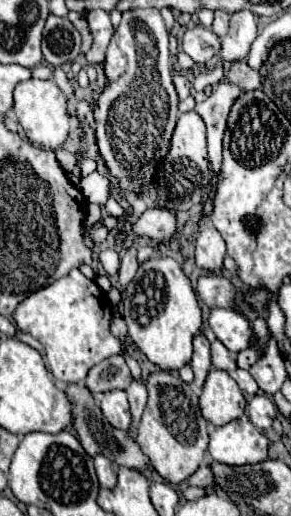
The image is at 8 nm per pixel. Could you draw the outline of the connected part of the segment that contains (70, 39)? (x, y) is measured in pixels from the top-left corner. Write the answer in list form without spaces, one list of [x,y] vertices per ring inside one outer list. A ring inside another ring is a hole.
[[[49,16],[43,30],[43,56],[49,64],[61,66],[73,62],[81,54],[81,34],[77,28],[59,16]]]

